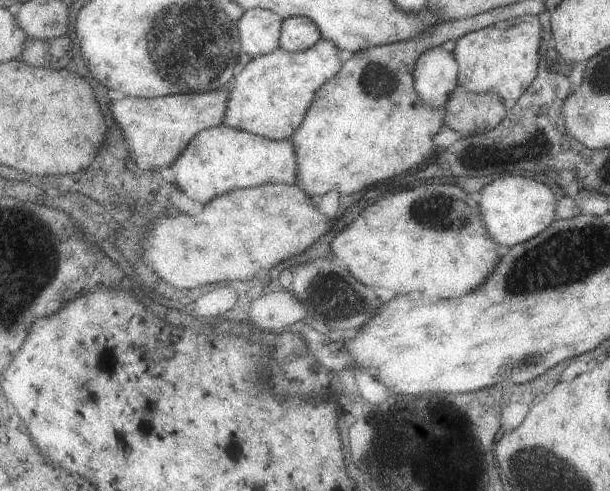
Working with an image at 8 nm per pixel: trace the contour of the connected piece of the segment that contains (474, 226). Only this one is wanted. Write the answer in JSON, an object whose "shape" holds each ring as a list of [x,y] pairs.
{"shape":[[[422,183],[412,191],[394,192],[394,195],[374,199],[374,204],[368,206],[334,238],[331,248],[336,258],[366,285],[386,287],[398,295],[422,291],[432,297],[462,297],[480,289],[480,285],[500,265],[500,245],[490,239],[478,201],[472,199],[466,189],[462,189],[460,184],[431,183]]]}

